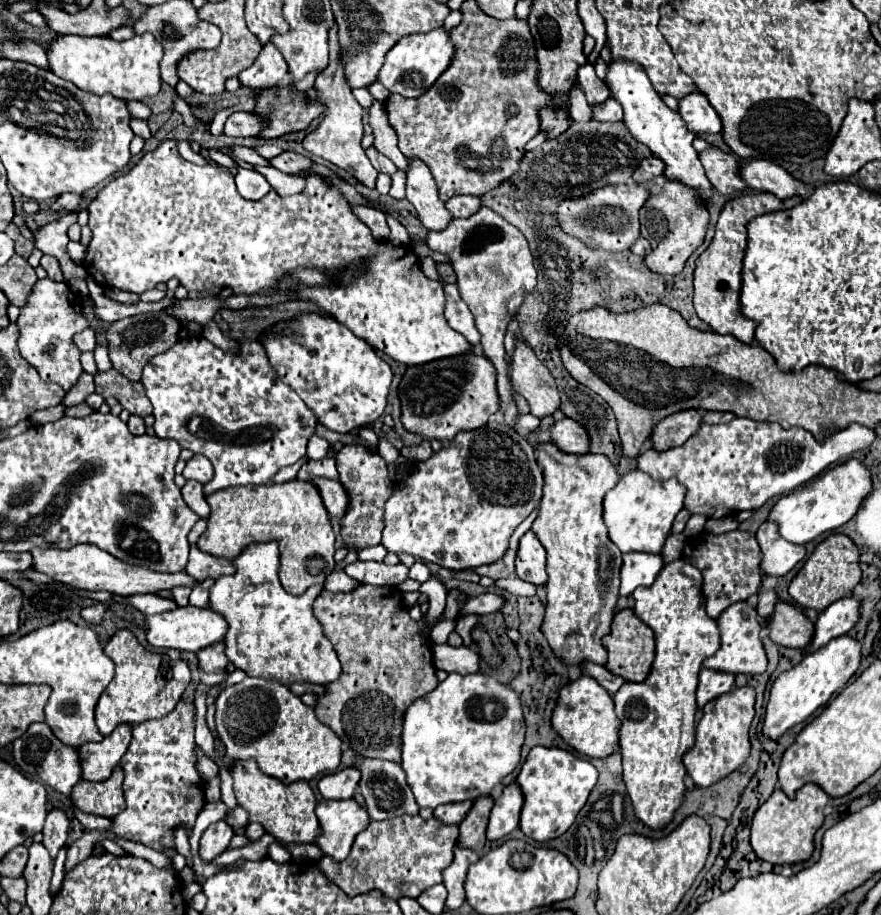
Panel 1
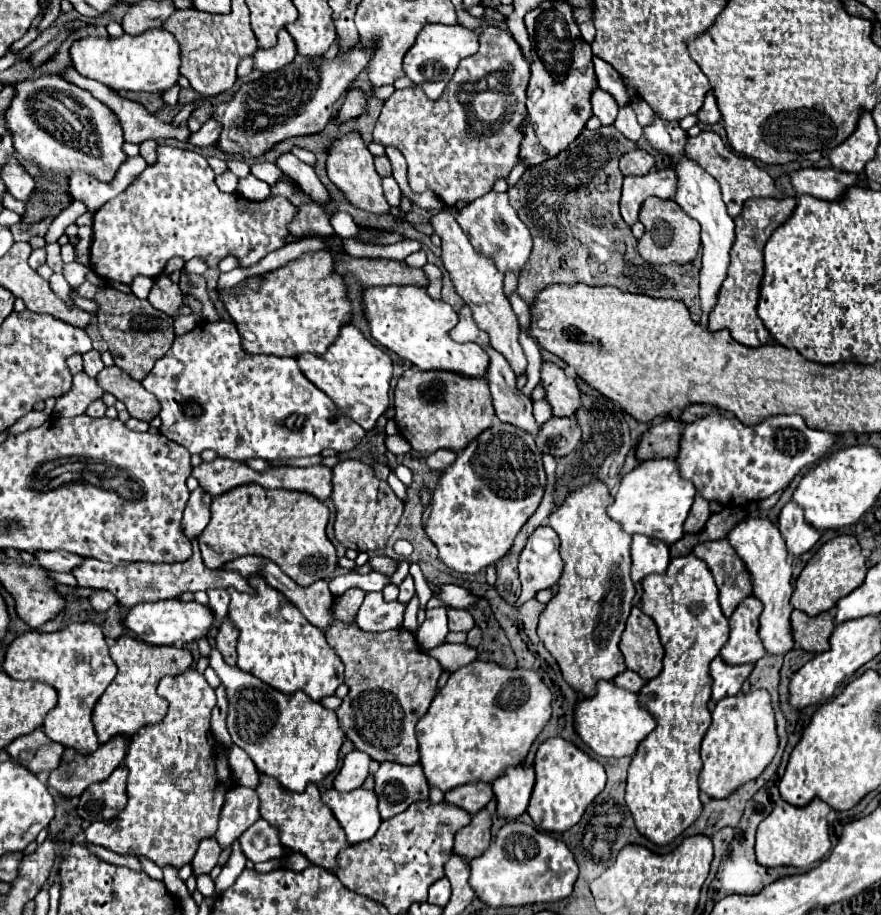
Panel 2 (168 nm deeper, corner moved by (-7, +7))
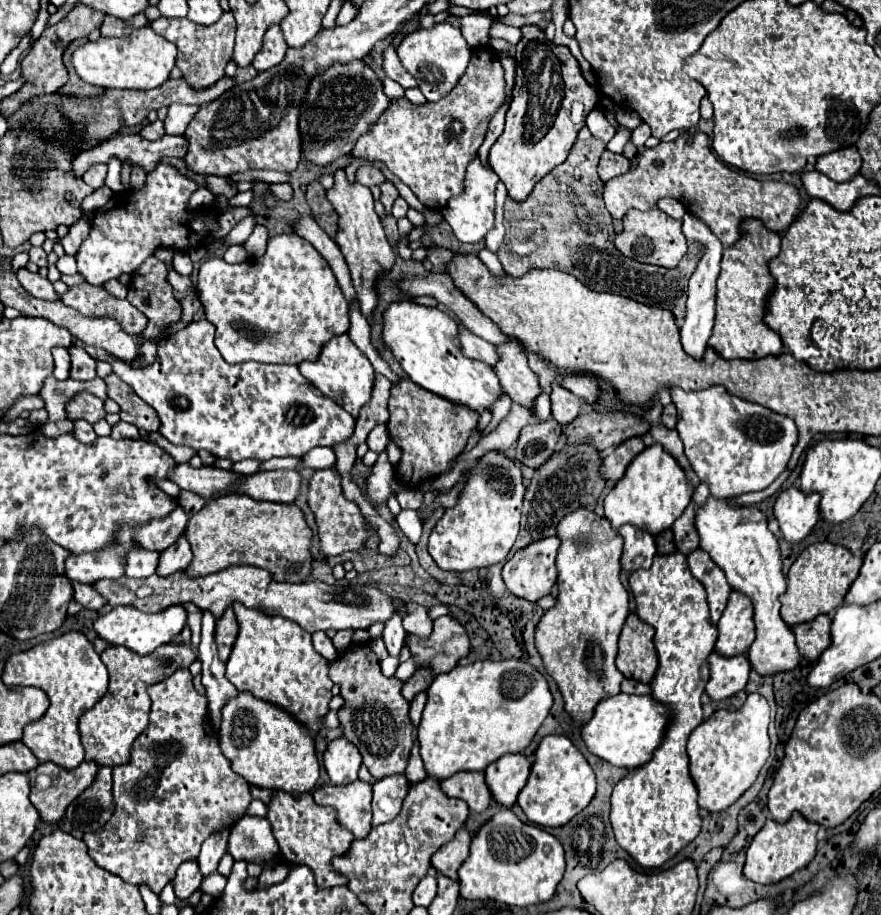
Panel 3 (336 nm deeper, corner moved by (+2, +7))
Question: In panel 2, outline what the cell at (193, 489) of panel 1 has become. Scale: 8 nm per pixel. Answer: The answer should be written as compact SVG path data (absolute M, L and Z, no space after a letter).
M200 487L190 493L190 501L188 501L188 507L186 507L184 519L182 519L184 535L190 541L198 539L200 533L206 529L206 525L210 521L210 501L212 501L212 497L208 493L204 493Z

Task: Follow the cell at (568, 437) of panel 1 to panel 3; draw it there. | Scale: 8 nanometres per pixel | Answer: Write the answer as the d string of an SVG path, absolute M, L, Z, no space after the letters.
M555 419L533 421L523 427L515 457L519 457L519 463L537 469L559 449L559 441L561 425Z

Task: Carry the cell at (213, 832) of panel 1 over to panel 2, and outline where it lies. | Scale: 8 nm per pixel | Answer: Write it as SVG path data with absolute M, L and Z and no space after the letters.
M204 839L192 859L192 875L198 877L198 875L206 875L210 873L214 867L216 867L216 861L218 861L218 855L220 855L220 845L216 843L216 839Z

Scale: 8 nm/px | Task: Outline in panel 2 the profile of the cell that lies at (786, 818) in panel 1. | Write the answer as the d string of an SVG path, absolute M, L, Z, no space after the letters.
M814 799L806 807L792 807L784 801L774 805L774 811L758 825L756 833L756 861L762 867L782 867L782 865L794 865L794 867L810 867L812 863L824 859L832 847L830 835L828 835L828 821L826 815L830 813L830 807Z

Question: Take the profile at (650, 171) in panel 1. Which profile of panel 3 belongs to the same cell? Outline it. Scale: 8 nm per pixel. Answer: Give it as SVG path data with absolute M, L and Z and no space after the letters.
M605 151L601 155L601 161L599 161L599 177L603 181L609 181L613 177L619 177L623 173L627 173L631 169L631 161L621 155L621 153L611 153L611 151Z

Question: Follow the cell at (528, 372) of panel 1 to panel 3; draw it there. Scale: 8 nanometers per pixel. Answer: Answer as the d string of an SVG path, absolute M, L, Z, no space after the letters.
M553 385L553 391L551 391L551 417L559 425L571 423L581 413L583 407L585 407L585 401L581 397L573 395L571 391L567 391L561 385Z

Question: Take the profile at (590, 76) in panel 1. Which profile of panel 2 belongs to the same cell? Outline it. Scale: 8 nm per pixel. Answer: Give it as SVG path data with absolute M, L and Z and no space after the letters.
M598 87L592 93L592 111L600 119L602 125L612 125L616 119L616 113L618 113L618 103L614 101L614 97L610 93L606 93Z

